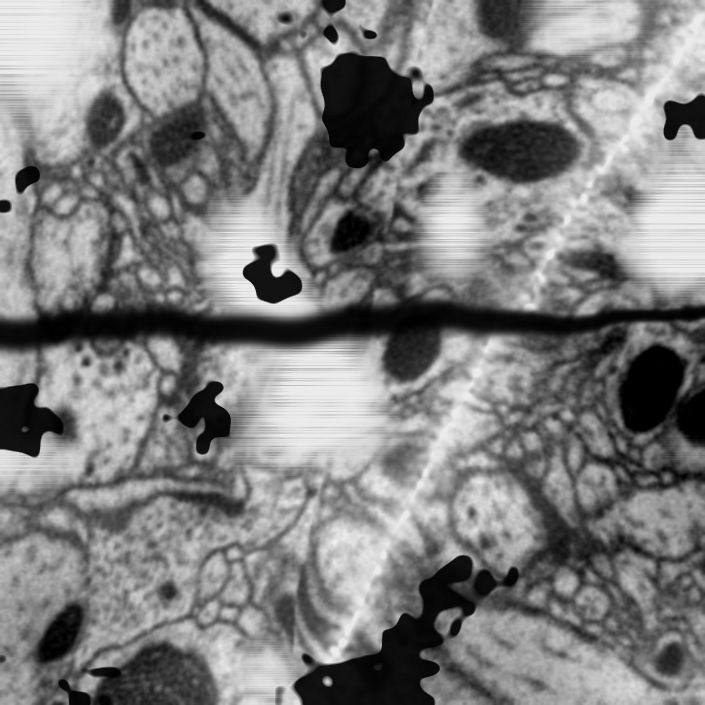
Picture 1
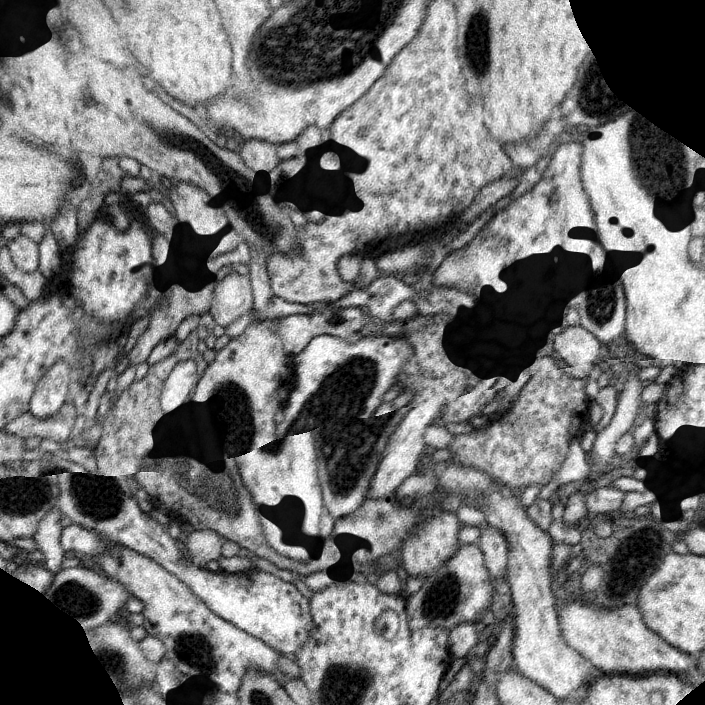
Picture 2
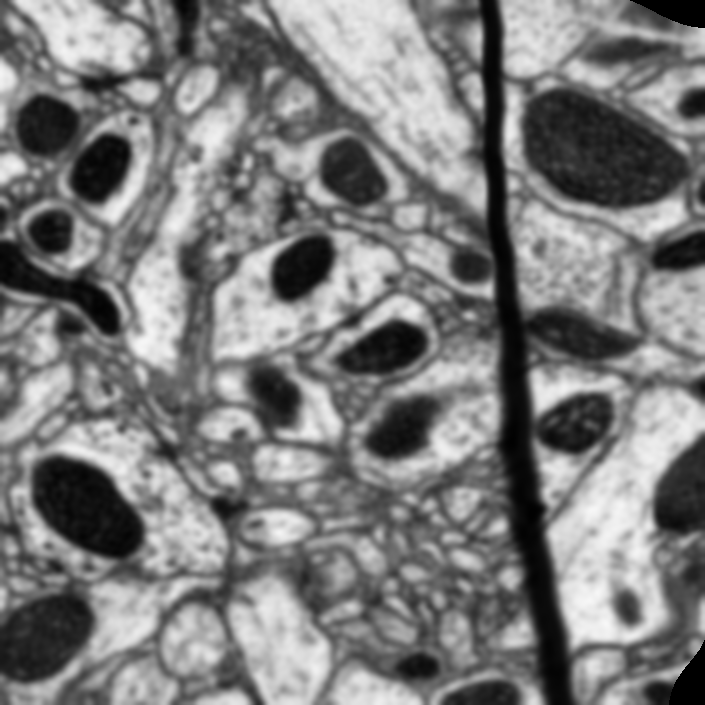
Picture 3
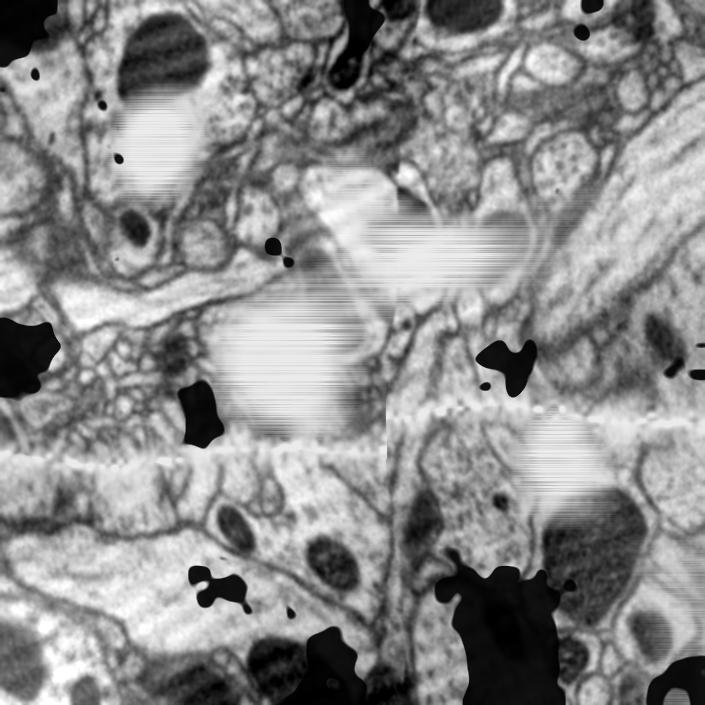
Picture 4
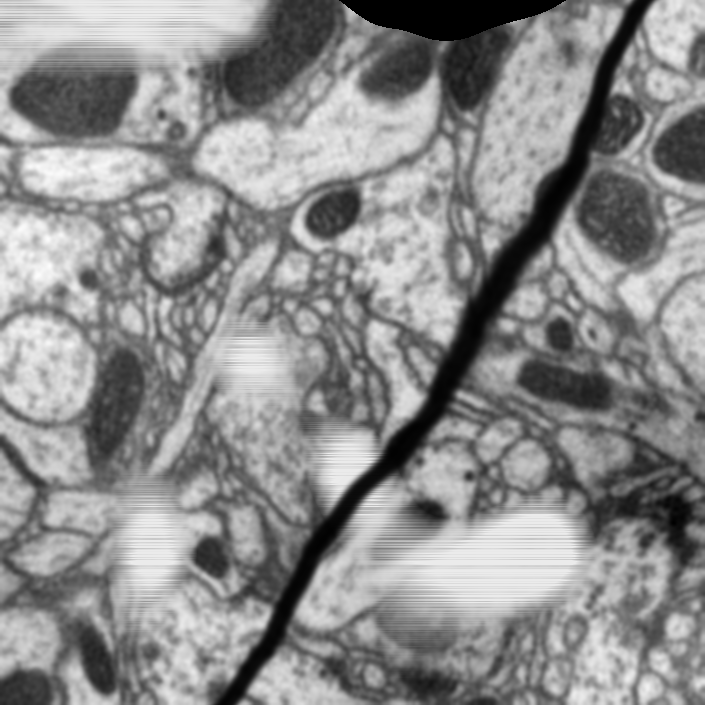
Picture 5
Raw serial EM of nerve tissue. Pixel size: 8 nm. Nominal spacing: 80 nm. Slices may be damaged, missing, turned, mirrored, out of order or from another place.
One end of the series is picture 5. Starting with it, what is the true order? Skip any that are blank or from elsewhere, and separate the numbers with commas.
5, 2, 1, 4, 3

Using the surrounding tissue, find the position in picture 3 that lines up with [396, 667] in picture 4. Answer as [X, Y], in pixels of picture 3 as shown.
[689, 376]

